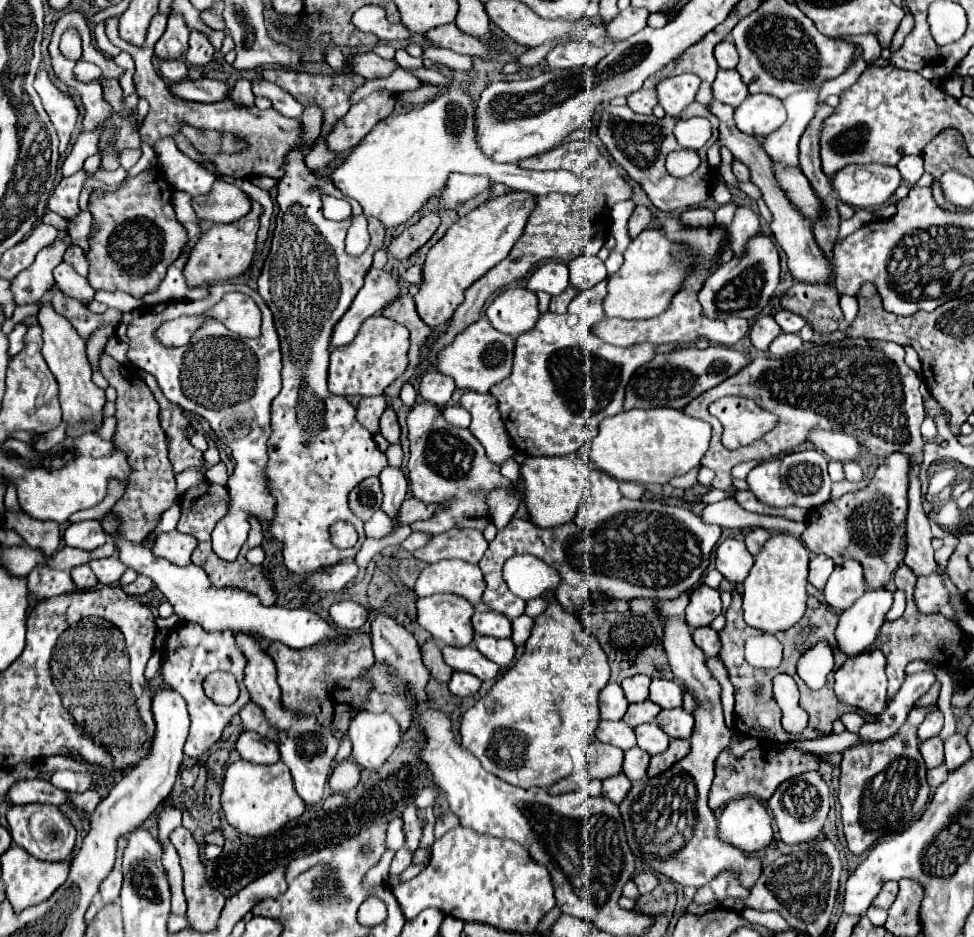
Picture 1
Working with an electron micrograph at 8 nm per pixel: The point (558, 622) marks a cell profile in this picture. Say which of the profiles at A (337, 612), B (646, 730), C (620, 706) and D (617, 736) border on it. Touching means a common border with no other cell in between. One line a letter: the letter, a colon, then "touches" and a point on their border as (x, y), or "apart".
A: apart
B: apart
C: touches (598, 701)
D: touches (597, 727)

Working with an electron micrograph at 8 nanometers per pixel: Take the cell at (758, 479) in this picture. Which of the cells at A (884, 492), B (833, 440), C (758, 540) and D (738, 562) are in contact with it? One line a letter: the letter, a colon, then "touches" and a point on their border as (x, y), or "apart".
A: touches (819, 505)
B: touches (823, 452)
C: apart
D: apart

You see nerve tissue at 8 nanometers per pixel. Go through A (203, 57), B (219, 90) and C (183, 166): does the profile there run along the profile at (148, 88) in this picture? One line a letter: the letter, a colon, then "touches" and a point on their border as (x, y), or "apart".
A: apart
B: touches (192, 100)
C: touches (178, 147)

